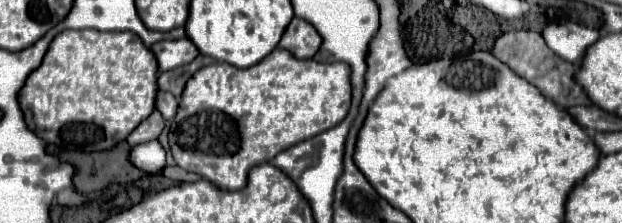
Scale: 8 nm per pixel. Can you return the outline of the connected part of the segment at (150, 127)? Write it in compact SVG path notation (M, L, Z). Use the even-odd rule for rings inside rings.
M154 110L132 134L130 134L130 146L138 146L138 144L144 144L144 142L150 142L150 140L156 140L164 130L164 118L158 110Z

